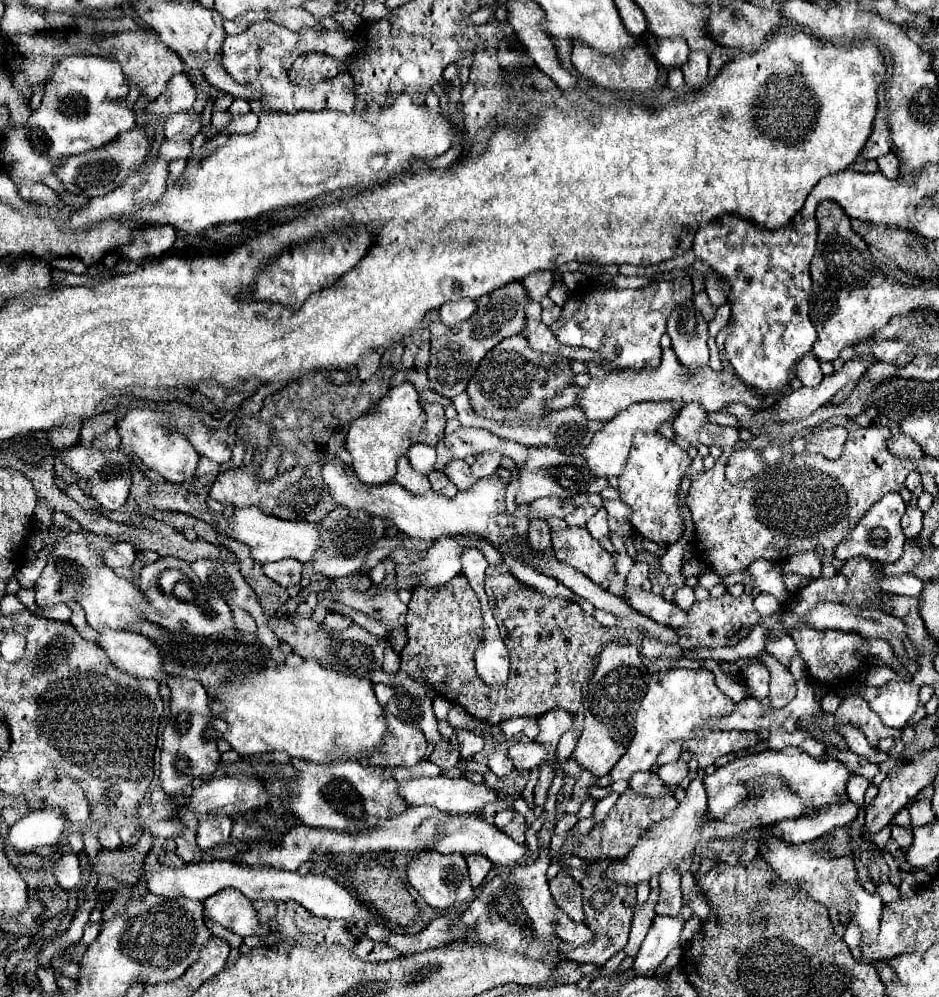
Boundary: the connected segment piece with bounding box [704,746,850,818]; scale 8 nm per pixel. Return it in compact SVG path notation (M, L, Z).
M788 746L780 752L774 750L764 750L762 754L752 754L752 756L744 756L744 758L736 758L734 762L728 762L726 766L716 768L714 774L704 778L704 786L708 792L708 818L722 818L726 812L730 812L734 806L740 804L740 800L746 798L746 780L758 778L758 776L768 776L768 774L776 774L780 776L796 794L800 794L800 798L804 800L807 810L818 810L818 808L826 808L828 804L834 802L846 802L846 782L850 778L850 772L846 770L846 766L840 760L818 760L808 756L804 750Z

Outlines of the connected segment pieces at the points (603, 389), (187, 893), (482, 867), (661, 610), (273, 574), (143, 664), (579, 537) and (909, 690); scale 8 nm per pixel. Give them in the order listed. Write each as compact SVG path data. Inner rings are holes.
M672 348L662 350L662 362L654 370L642 370L642 372L610 372L604 376L592 376L592 374L578 374L572 380L574 386L580 388L580 394L576 396L576 404L588 420L598 420L598 422L608 422L612 420L618 412L626 410L634 402L672 402L674 412L678 414L688 402L698 402L704 412L722 412L730 404L744 404L748 410L764 410L764 398L754 392L752 388L744 386L738 382L734 376L722 372L716 372L712 368L700 368L696 372L690 372L684 368L684 364L678 362L676 354Z
M198 862L184 864L179 868L158 865L155 870L148 872L148 890L157 896L166 898L186 898L204 902L212 894L224 888L236 888L250 900L296 900L300 902L312 916L330 918L330 920L362 920L366 924L376 922L364 904L360 904L344 886L336 884L328 876L300 876L298 872L284 872L270 866L244 866L238 862Z
M470 854L470 856L466 856L466 862L468 862L468 870L470 870L470 882L476 888L490 872L492 862L488 862L488 858L484 858L482 854Z
M626 586L620 598L624 598L636 612L660 624L668 624L668 618L676 606L674 602L666 602L662 596L656 596L652 592L644 592L642 588L632 588L632 586Z
M284 560L276 564L268 564L262 568L268 578L272 578L276 584L282 588L290 588L300 584L300 574L302 574L302 564L296 560Z
M104 628L98 632L96 644L106 652L110 662L118 670L138 678L168 682L168 674L164 674L160 666L160 654L146 636L126 630Z
M564 528L552 532L552 548L560 562L574 566L594 584L602 584L614 568L612 556L588 534L586 528Z
M890 680L880 688L870 708L882 718L888 728L904 728L920 704L920 686L900 686L900 680Z

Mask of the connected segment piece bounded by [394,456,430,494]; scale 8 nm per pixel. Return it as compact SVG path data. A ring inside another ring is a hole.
M402 456L402 458L398 460L398 472L396 472L396 476L394 476L394 482L400 484L400 486L404 486L406 490L410 490L412 494L424 494L424 492L430 490L430 482L428 482L426 474L416 472L416 470L410 466L410 462L408 462L406 456Z

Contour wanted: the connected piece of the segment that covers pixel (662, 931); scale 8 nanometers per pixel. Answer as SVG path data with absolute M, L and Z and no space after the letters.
M658 916L644 938L644 944L636 956L636 966L660 966L670 950L680 946L680 932L684 920Z

